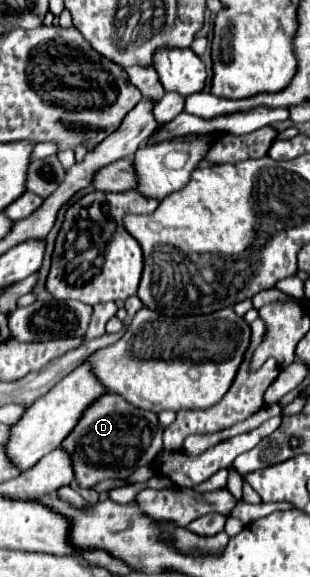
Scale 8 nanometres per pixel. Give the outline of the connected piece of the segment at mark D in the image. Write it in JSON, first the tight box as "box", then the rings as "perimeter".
{"box":[62,394,162,488],"perimeter":[[[102,394],[74,426],[74,432],[62,442],[62,450],[70,454],[76,482],[80,488],[94,488],[108,478],[128,478],[136,468],[154,462],[154,456],[162,452],[162,426],[154,412],[146,412],[130,406],[116,394]]]}

